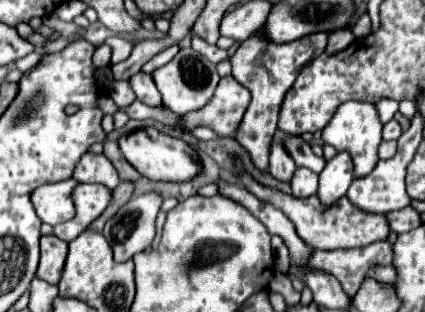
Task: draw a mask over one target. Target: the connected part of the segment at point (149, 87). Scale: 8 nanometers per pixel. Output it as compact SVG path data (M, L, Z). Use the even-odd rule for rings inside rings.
M138 72L134 74L130 80L128 80L130 88L134 90L136 98L148 106L160 106L162 104L162 98L160 98L160 92L156 90L156 84L152 82L152 76L146 74L146 72Z

